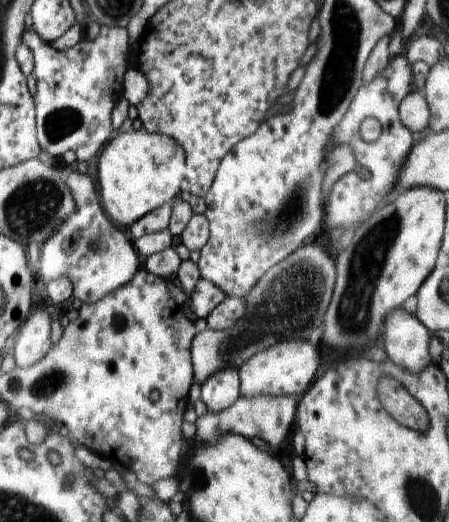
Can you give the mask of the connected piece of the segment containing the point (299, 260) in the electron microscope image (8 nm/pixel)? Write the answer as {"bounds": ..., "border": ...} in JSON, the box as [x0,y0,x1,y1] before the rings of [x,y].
{"bounds":[192,239,334,386],"border":[[[322,239],[322,247],[310,245],[312,241],[309,241],[271,267],[245,295],[244,315],[230,329],[206,327],[196,334],[192,342],[192,359],[198,385],[201,386],[210,375],[224,369],[238,372],[242,363],[252,359],[252,355],[266,351],[274,343],[297,339],[310,341],[312,333],[318,333],[320,327],[324,333],[324,313],[334,287],[334,259],[326,253],[324,241]]]}

